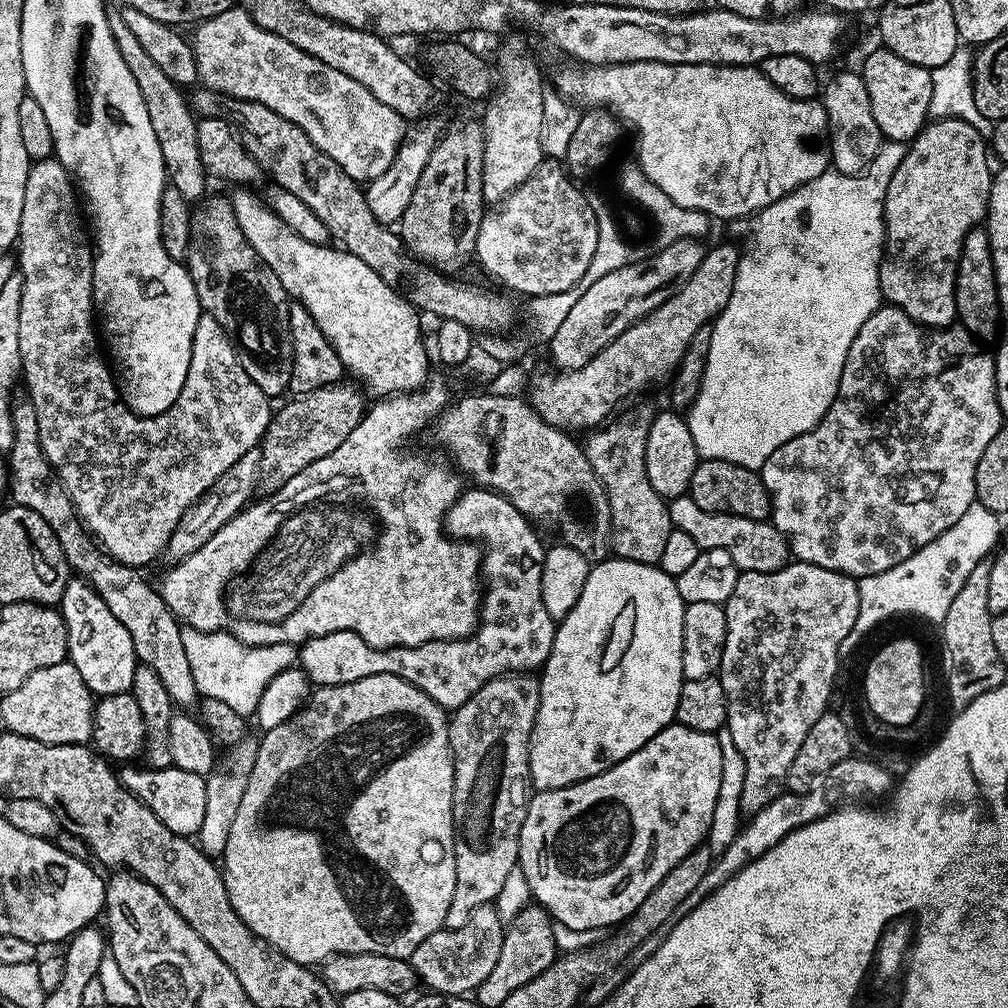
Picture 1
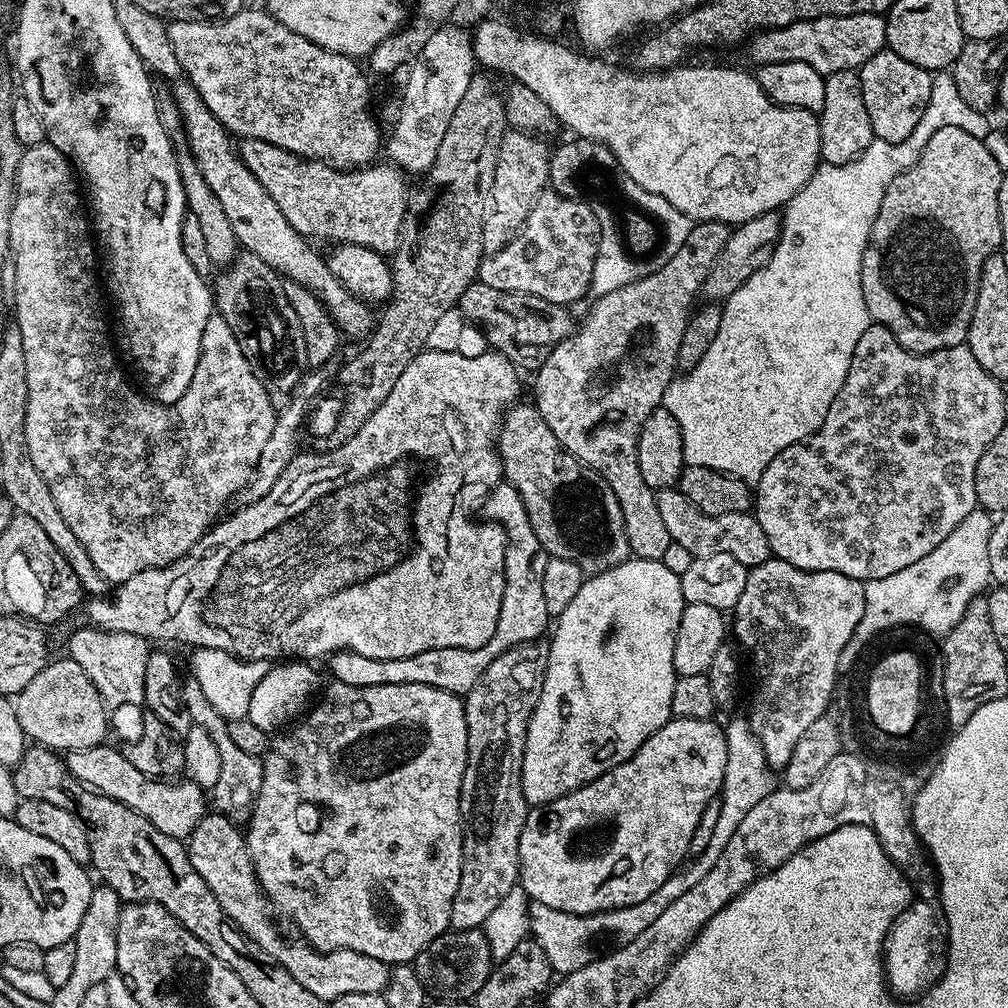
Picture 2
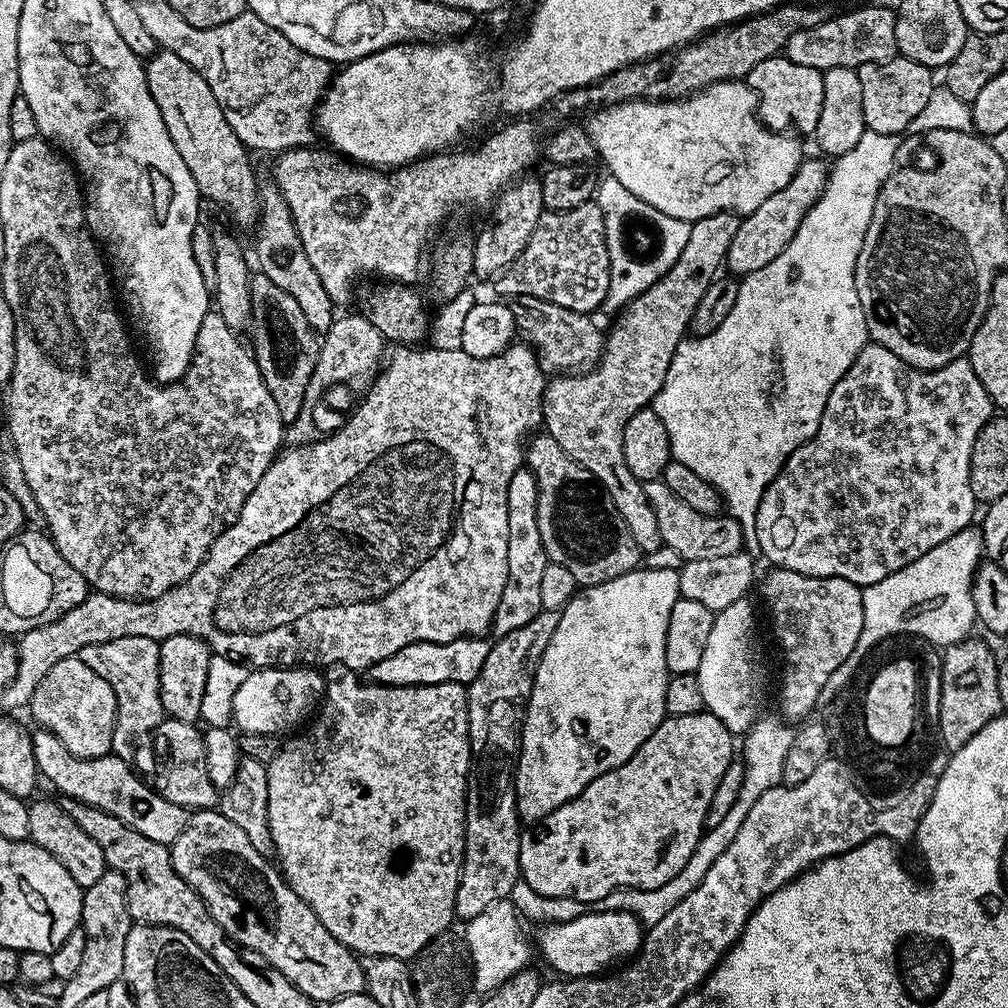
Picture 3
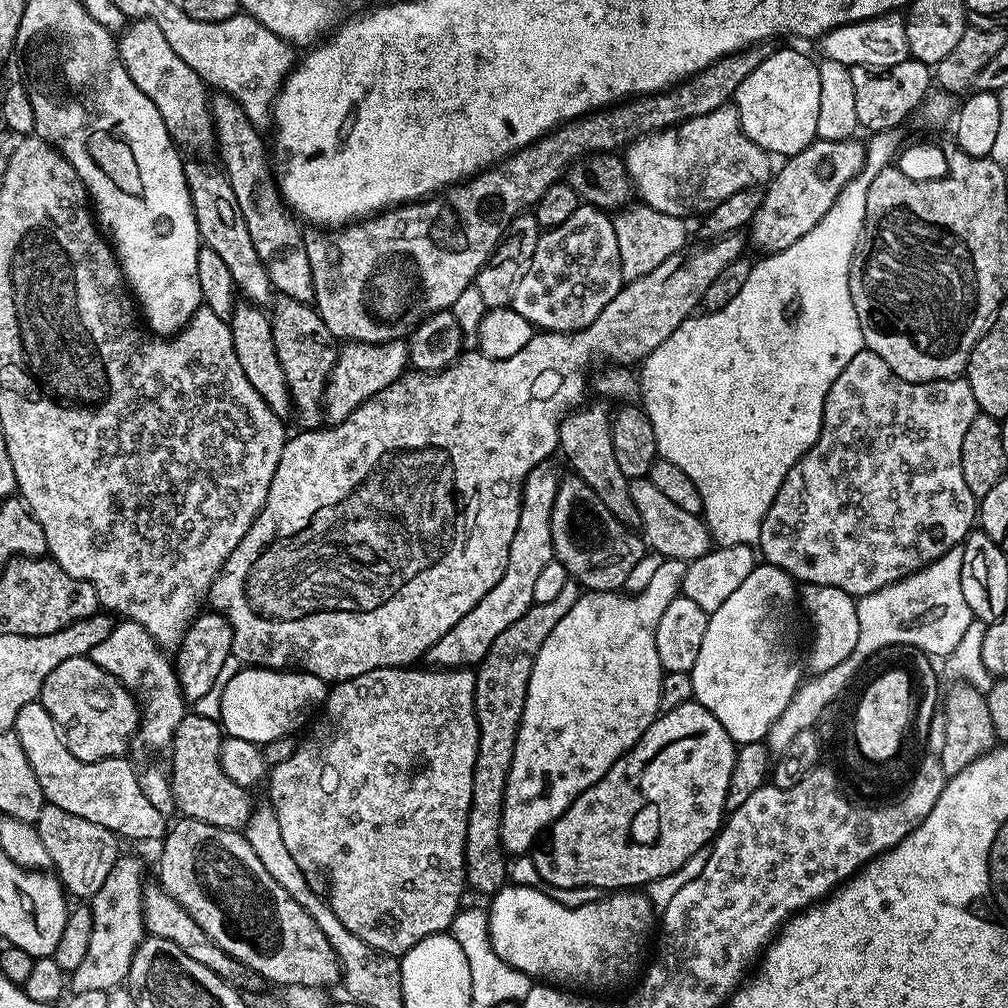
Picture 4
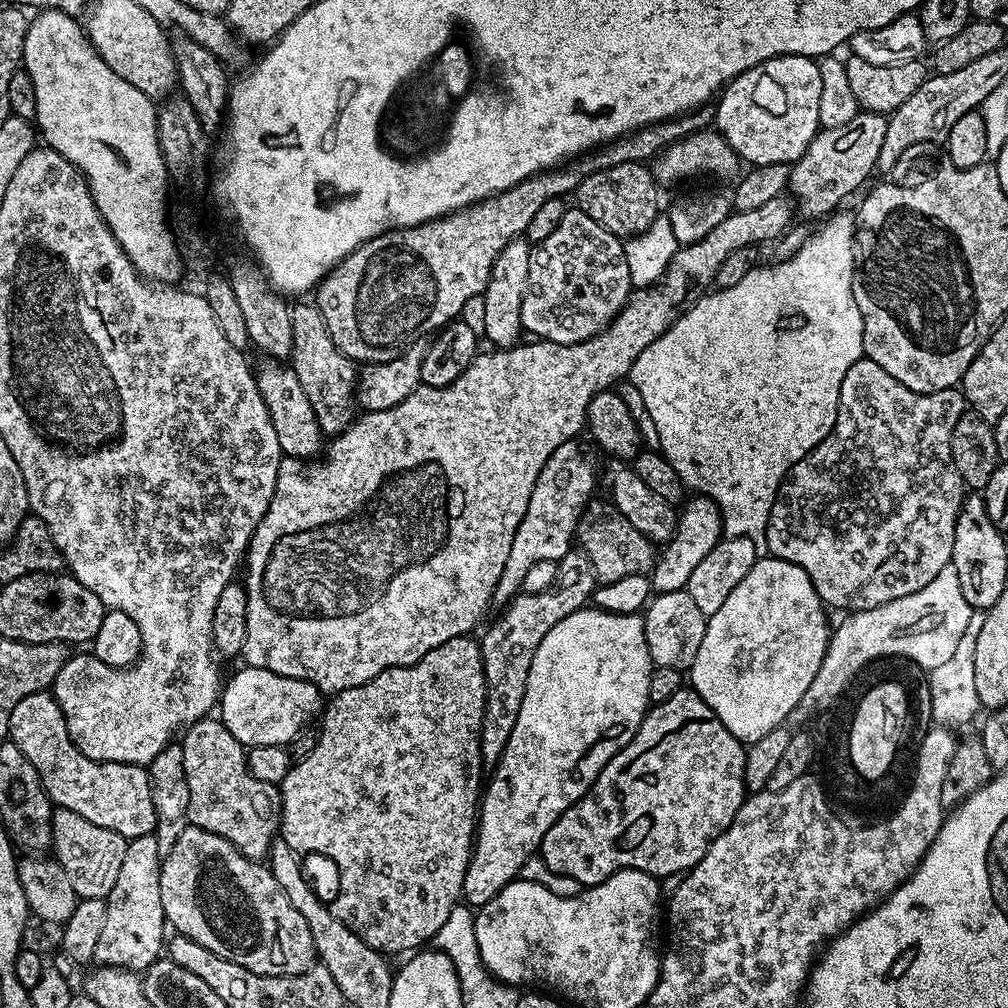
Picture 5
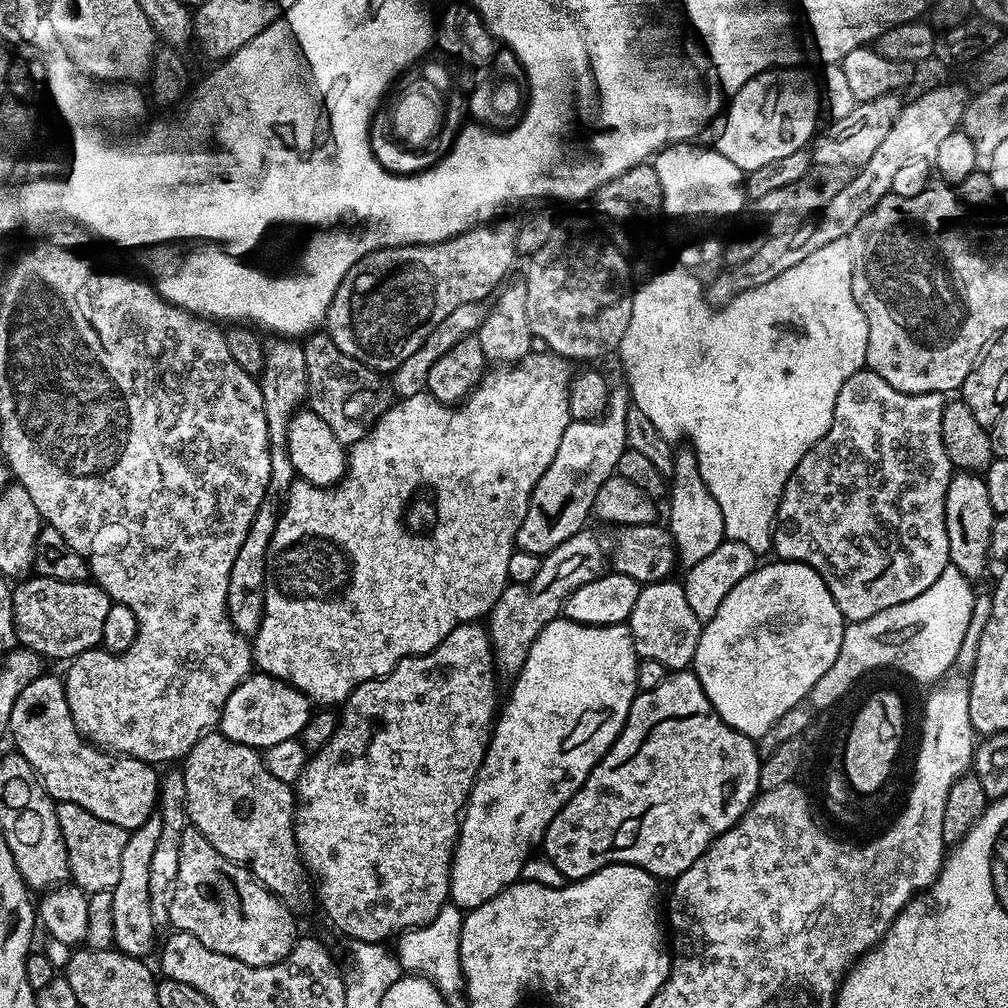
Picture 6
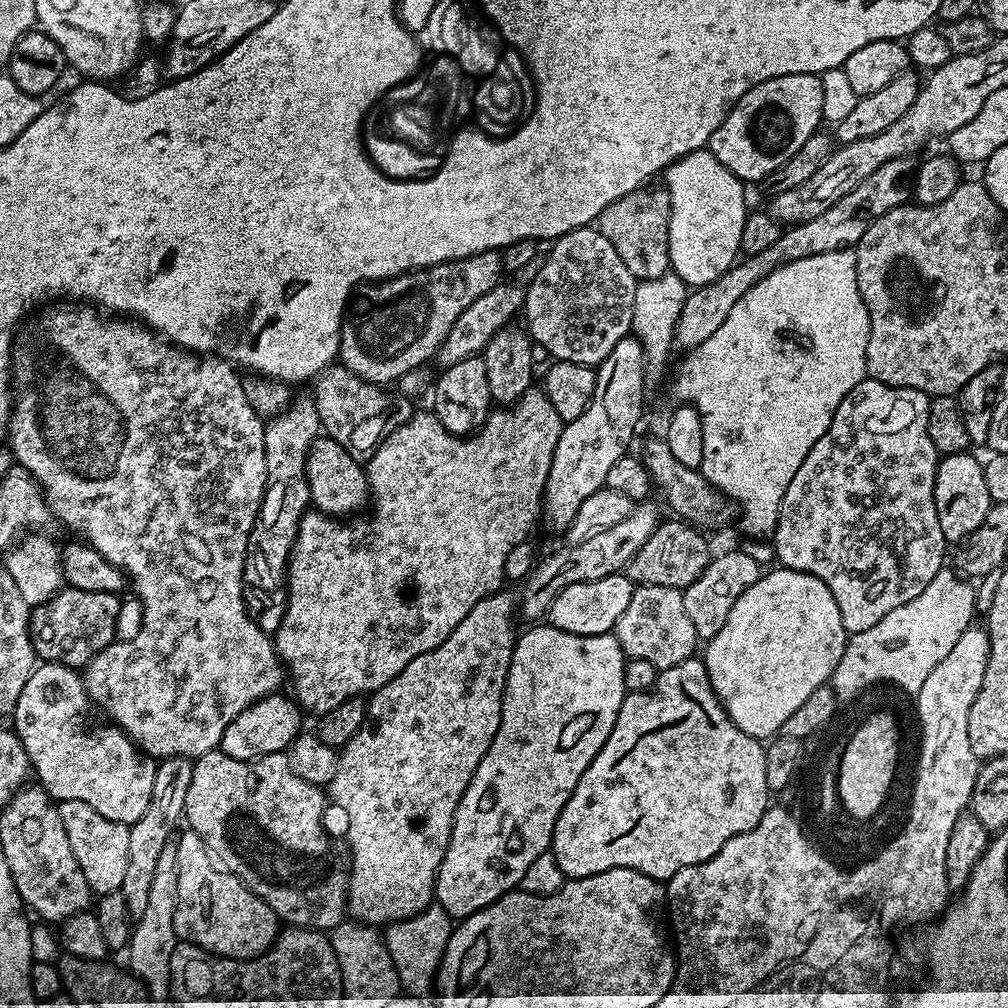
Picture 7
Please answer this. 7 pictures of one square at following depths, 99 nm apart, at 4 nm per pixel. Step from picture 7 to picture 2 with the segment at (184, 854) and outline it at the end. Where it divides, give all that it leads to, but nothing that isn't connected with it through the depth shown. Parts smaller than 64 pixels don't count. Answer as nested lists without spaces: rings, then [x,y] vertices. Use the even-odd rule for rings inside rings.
[[[205,814],[198,826],[194,826],[186,847],[194,870],[198,870],[198,874],[202,874],[202,882],[206,882],[210,890],[214,890],[214,898],[218,898],[229,920],[250,939],[258,942],[258,946],[262,946],[266,954],[286,966],[286,970],[290,970],[292,977],[302,982],[302,986],[306,986],[310,994],[318,994],[318,998],[331,1002],[346,994],[383,994],[387,990],[392,968],[378,958],[370,958],[370,954],[358,954],[358,950],[345,948],[320,952],[303,939],[288,941],[280,937],[280,932],[272,921],[270,905],[256,877],[256,867],[248,853],[245,833],[227,816]]]

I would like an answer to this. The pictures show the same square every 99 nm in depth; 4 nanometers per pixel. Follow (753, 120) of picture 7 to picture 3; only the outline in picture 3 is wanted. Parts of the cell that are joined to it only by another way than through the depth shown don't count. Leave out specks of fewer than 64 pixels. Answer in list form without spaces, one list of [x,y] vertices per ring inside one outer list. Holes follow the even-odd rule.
[[[781,54],[766,58],[766,62],[758,62],[758,66],[750,70],[746,83],[756,94],[760,121],[768,129],[772,132],[795,130],[812,134],[818,126],[818,114],[822,114],[823,77],[824,73],[819,68],[798,66],[798,62],[790,62],[787,56]]]

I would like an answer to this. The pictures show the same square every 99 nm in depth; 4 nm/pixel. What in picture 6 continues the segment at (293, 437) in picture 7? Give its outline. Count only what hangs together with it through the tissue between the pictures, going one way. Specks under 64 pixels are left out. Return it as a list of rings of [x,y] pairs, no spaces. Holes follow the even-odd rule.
[[[268,338],[263,341],[264,369],[260,372],[258,383],[264,399],[268,445],[270,446],[271,480],[268,493],[258,508],[254,522],[239,547],[238,555],[231,567],[230,583],[227,586],[227,608],[231,622],[242,635],[255,637],[264,616],[264,582],[267,576],[267,557],[270,538],[281,515],[282,497],[287,495],[296,479],[293,463],[286,446],[286,430],[294,413],[301,411],[308,398],[308,379],[306,378],[306,354],[303,343],[292,338]]]

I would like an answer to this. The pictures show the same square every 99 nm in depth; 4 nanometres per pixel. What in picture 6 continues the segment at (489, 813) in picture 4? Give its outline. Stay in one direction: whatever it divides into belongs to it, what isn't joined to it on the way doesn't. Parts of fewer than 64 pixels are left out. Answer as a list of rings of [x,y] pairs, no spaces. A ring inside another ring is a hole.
[[[581,530],[566,538],[562,546],[554,546],[554,550],[547,552],[538,566],[538,574],[534,574],[530,582],[510,582],[502,590],[502,598],[498,598],[486,617],[497,677],[515,678],[530,654],[530,646],[534,646],[534,638],[538,638],[544,627],[563,613],[567,599],[580,586],[593,582],[606,572],[605,545],[603,548],[599,538],[588,531]]]

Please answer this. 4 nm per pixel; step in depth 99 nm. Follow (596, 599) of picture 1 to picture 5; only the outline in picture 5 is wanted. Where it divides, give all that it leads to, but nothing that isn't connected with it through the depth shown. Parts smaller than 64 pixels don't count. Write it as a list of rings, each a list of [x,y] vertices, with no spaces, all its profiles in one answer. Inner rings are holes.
[[[689,495],[683,508],[676,522],[676,533],[663,545],[650,573],[651,587],[657,593],[687,589],[690,574],[694,574],[698,562],[702,562],[702,558],[706,558],[706,554],[710,554],[710,550],[714,550],[714,546],[722,539],[720,508],[708,496]],[[597,606],[579,608],[574,614],[562,618],[546,638],[542,638],[542,646],[538,646],[538,654],[534,654],[534,662],[530,666],[530,678],[526,678],[526,694],[522,698],[522,710],[518,710],[518,722],[514,722],[514,730],[510,730],[510,740],[506,742],[506,750],[502,750],[502,758],[491,769],[492,777],[487,777],[482,788],[482,795],[478,800],[478,819],[474,833],[474,847],[472,856],[468,860],[468,869],[464,879],[462,893],[463,903],[478,910],[490,898],[494,898],[500,891],[514,879],[517,879],[526,861],[537,855],[542,838],[550,826],[574,802],[578,802],[588,788],[598,778],[598,774],[634,738],[638,726],[644,721],[650,707],[650,678],[652,677],[653,662],[650,650],[646,646],[646,630],[644,629],[643,615],[637,613],[612,613],[606,612]]]

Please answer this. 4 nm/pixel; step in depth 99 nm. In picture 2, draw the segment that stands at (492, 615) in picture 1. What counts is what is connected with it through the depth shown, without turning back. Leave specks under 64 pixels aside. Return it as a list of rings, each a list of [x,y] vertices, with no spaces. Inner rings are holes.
[[[501,482],[484,499],[482,512],[492,523],[504,527],[504,533],[508,539],[504,563],[502,610],[498,614],[498,626],[494,630],[494,638],[490,638],[486,646],[478,646],[474,650],[465,648],[426,650],[410,658],[394,658],[393,660],[375,660],[366,658],[366,654],[350,651],[333,652],[327,664],[329,663],[328,668],[332,671],[331,679],[335,683],[350,686],[421,684],[434,686],[438,690],[466,694],[475,686],[478,678],[482,678],[486,666],[490,666],[494,658],[498,658],[503,652],[519,644],[531,644],[549,631],[550,617],[542,594],[542,574],[546,571],[549,555],[542,546],[542,542],[538,542],[538,534],[534,534],[534,526],[530,526],[530,518],[526,514],[522,494],[518,494],[518,490],[512,484]]]

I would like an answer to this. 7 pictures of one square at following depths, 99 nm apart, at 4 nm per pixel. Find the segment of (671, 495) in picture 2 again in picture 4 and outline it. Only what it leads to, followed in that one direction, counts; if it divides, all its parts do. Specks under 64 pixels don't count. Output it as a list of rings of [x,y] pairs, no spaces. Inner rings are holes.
[[[647,478],[631,481],[630,498],[634,498],[634,506],[638,510],[640,519],[638,528],[642,533],[642,539],[653,553],[669,560],[691,562],[702,558],[702,554],[712,551],[714,541],[703,519],[689,514],[686,510],[681,510],[679,506],[674,506],[674,502],[668,501],[654,487],[654,482],[650,482]]]

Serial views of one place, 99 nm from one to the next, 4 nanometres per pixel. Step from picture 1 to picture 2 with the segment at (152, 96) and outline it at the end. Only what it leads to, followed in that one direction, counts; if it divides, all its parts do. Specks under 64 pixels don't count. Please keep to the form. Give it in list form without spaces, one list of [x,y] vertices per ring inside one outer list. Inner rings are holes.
[[[161,95],[156,101],[158,110],[158,122],[162,122],[162,130],[170,138],[172,148],[176,152],[176,162],[178,164],[178,174],[182,178],[182,190],[188,203],[187,211],[194,218],[198,218],[198,223],[202,230],[203,238],[206,242],[206,254],[210,254],[210,262],[214,266],[227,266],[237,259],[238,245],[236,242],[236,231],[234,226],[230,226],[230,218],[222,210],[222,202],[214,198],[214,190],[206,183],[206,178],[202,178],[202,170],[198,170],[198,162],[192,156],[192,151],[188,149],[188,139],[184,133],[186,125],[182,122],[177,101],[168,96]]]

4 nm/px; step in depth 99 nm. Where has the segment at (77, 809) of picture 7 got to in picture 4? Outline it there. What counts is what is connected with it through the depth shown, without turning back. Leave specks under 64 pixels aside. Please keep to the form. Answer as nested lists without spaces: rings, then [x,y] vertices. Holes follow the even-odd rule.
[[[45,803],[42,814],[38,814],[34,827],[50,854],[52,868],[60,883],[74,898],[76,896],[75,899],[91,899],[106,882],[111,867],[120,855],[120,840],[116,833],[89,822],[86,818],[78,818],[78,814],[62,810],[62,806],[49,803]]]

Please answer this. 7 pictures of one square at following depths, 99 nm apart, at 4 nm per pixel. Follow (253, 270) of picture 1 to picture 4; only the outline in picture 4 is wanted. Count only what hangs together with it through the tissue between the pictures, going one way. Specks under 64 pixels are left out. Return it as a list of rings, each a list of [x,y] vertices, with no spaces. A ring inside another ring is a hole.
[[[277,295],[270,304],[270,319],[274,334],[274,350],[278,352],[278,362],[282,364],[282,374],[286,376],[286,386],[290,390],[294,420],[304,430],[321,427],[326,416],[322,403],[328,376],[335,365],[338,351],[336,337],[326,330],[326,322],[316,313],[312,304],[299,304],[294,298]]]

